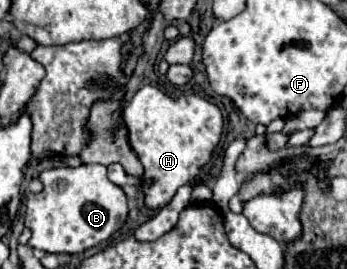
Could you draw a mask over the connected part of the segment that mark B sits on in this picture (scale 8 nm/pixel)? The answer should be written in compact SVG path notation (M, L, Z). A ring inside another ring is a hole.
M80 165L80 167L54 167L40 173L44 189L40 193L30 193L26 203L26 227L32 231L28 241L30 247L48 253L82 253L102 241L106 241L114 231L118 231L128 217L128 201L122 187L114 185L106 177L104 165Z

